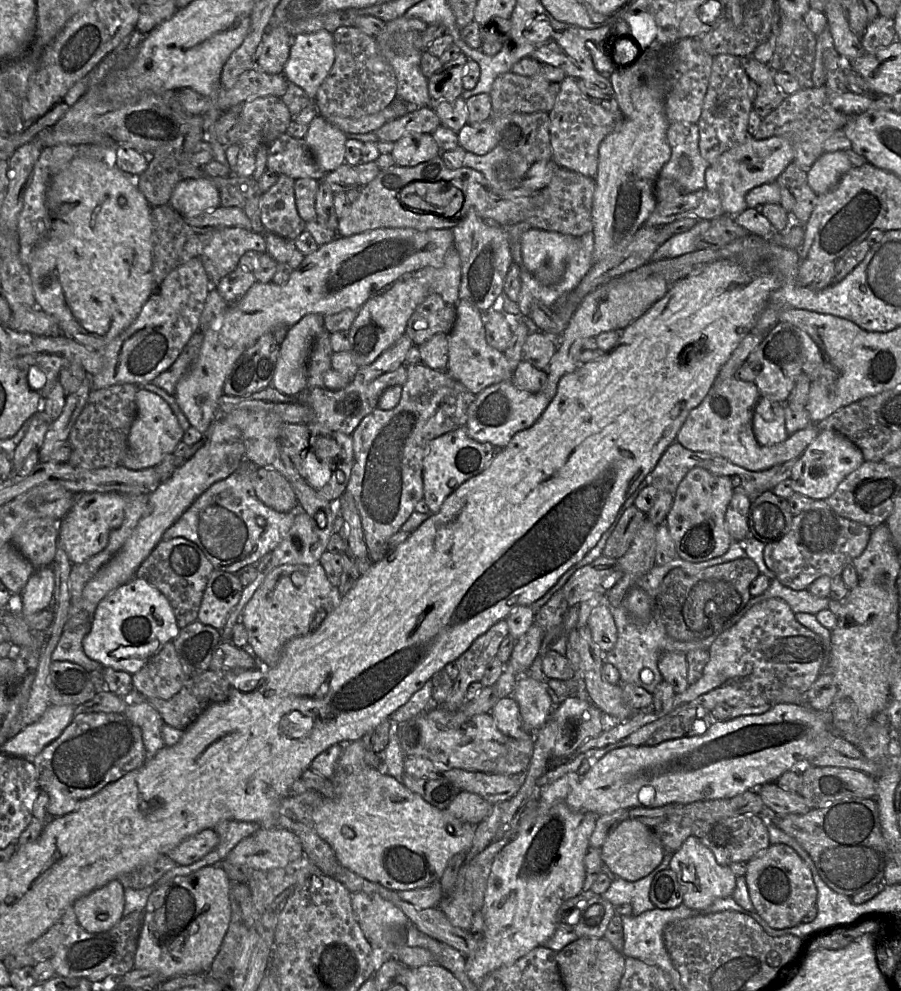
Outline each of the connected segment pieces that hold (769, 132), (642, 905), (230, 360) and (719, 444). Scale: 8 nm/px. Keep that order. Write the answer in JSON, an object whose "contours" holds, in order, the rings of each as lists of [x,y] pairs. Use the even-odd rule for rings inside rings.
{"contours":[[[[825,86],[808,87],[786,95],[778,108],[762,119],[760,127],[751,136],[759,140],[774,136],[787,138],[794,148],[794,161],[802,169],[809,171],[824,154],[826,140],[836,131],[843,129],[848,118],[847,114],[831,105]]],[[[665,852],[661,864],[650,874],[637,881],[632,882],[616,877],[612,880],[608,890],[601,894],[602,897],[608,900],[615,910],[623,904],[630,904],[632,906],[631,915],[634,917],[656,908],[649,898],[650,886],[659,871],[669,868],[674,853]]],[[[378,228],[348,237],[337,236],[305,256],[283,285],[256,282],[239,300],[228,304],[221,318],[203,332],[194,363],[177,382],[174,397],[190,426],[206,433],[219,416],[218,401],[233,365],[243,352],[278,325],[291,327],[307,314],[322,316],[345,309],[359,310],[375,293],[405,274],[424,267],[440,268],[447,251],[454,246],[453,230]]],[[[734,376],[717,377],[704,400],[689,413],[676,441],[691,451],[719,455],[750,471],[762,471],[798,459],[818,435],[817,425],[797,431],[779,444],[761,446],[753,431],[754,411],[761,397],[754,382],[741,381]]]]}

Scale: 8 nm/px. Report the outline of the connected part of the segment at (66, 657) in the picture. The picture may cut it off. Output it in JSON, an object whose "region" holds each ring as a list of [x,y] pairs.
{"region":[[[85,623],[73,630],[63,630],[57,646],[51,654],[52,661],[70,661],[87,671],[102,671],[102,666],[96,660],[89,658],[83,649],[83,638],[91,630],[91,623]]]}

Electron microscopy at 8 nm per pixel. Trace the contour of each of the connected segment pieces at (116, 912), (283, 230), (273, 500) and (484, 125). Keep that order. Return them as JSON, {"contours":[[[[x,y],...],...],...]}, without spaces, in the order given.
{"contours":[[[[115,879],[80,897],[73,904],[78,924],[90,933],[115,926],[124,916],[124,886]]],[[[280,174],[277,182],[259,201],[260,218],[265,232],[294,240],[305,229],[306,222],[299,216],[295,203],[295,180]]],[[[258,467],[252,474],[257,498],[278,512],[289,512],[298,505],[296,495],[287,481],[273,469]]],[[[491,119],[466,124],[458,133],[459,145],[467,152],[484,155],[499,144],[498,133]]]]}

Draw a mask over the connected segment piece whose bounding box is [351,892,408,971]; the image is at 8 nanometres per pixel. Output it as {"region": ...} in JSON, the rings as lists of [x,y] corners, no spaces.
{"region":[[[364,892],[354,893],[351,896],[351,906],[355,919],[375,954],[375,971],[386,957],[394,958],[396,952],[406,946],[408,918],[392,903],[378,895]]]}

